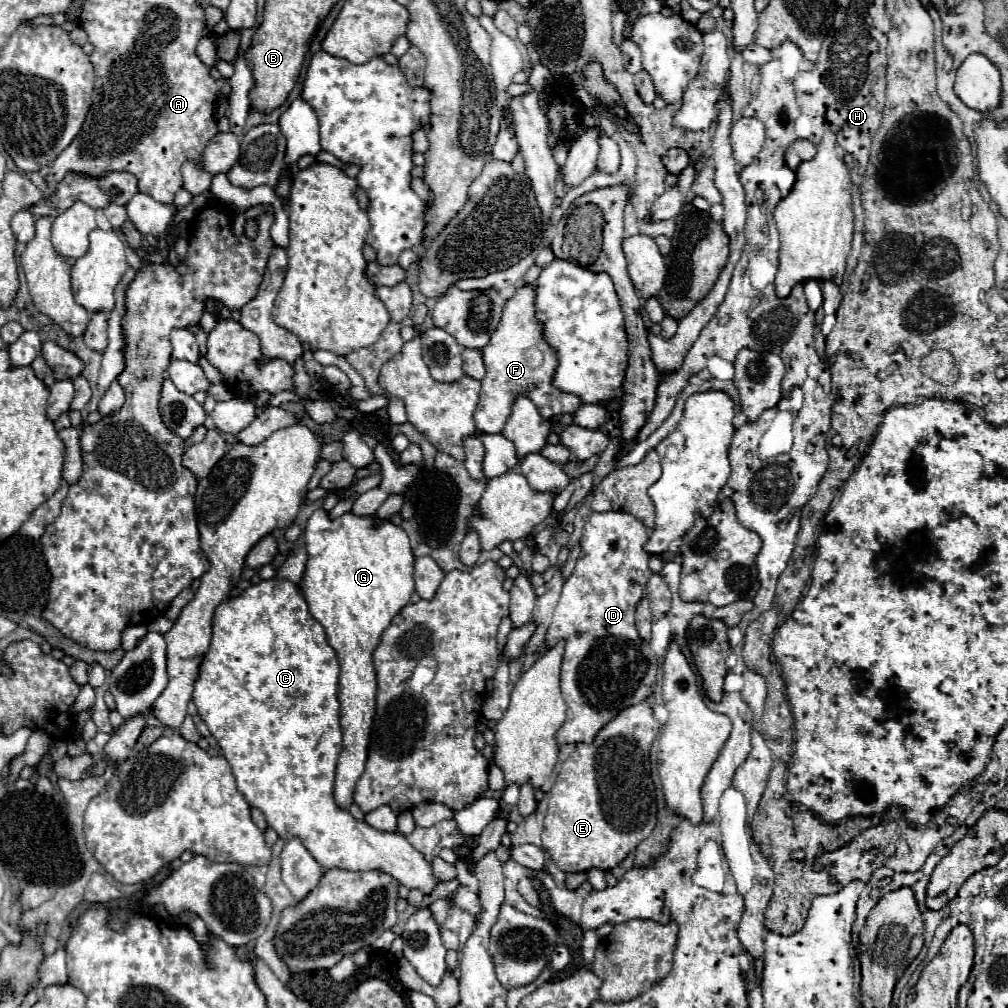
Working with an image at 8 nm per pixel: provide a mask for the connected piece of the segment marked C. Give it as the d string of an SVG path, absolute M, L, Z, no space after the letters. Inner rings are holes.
M272 578L272 580L262 580L260 584L254 584L254 586L246 588L240 596L228 598L228 600L224 600L224 604L220 604L216 608L216 616L212 620L212 640L210 640L210 648L202 656L202 664L200 664L200 672L196 676L192 700L198 706L200 718L204 720L204 724L208 726L208 730L212 732L212 736L216 738L218 746L222 748L224 758L230 762L232 774L236 778L238 792L246 798L246 802L250 806L258 808L266 816L268 826L274 828L282 840L300 838L302 844L310 850L310 854L318 860L318 864L322 864L324 868L382 870L382 872L390 874L392 878L396 878L406 888L420 888L424 894L430 894L434 890L434 886L438 884L438 880L432 874L432 864L410 842L406 842L406 838L402 834L398 834L398 832L394 832L394 834L378 832L370 824L356 820L348 810L340 810L340 806L334 802L334 796L332 796L332 792L334 792L334 772L336 772L338 754L342 750L342 732L340 732L340 722L338 722L338 710L340 710L340 704L338 704L338 674L340 674L340 668L338 668L336 652L328 644L326 632L324 632L322 624L310 616L308 604L306 604L300 588L296 584L292 584L290 580Z

